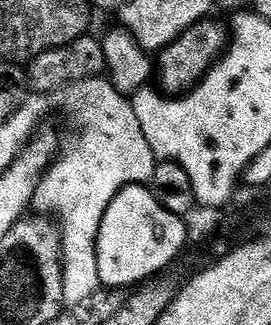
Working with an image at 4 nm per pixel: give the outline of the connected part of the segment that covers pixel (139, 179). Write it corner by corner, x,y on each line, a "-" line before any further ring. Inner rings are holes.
106,77
82,79
79,83
73,83
70,87
66,88
65,96
66,95
67,107
75,114
75,127
79,130
79,136
76,137
75,144
73,144
68,151
66,148
66,150
56,158
55,162
47,168
47,173
43,176
39,188
35,190
33,207
34,210
39,210
36,212
42,213
44,216
54,217
61,228
61,242
63,245
63,302
67,307
76,307
77,305
81,305
81,301
86,301
89,297
93,297
93,293
100,290
101,287
99,274
97,273
97,237
101,229
101,217
105,217
105,209
109,209
109,201
113,201
113,197
117,197
117,193
121,189
132,185
150,184
153,173
155,172
157,156
153,153
149,141
145,141
145,133
141,133
141,121
137,121
137,113
133,113
133,105
131,104
130,98
116,90
110,79

